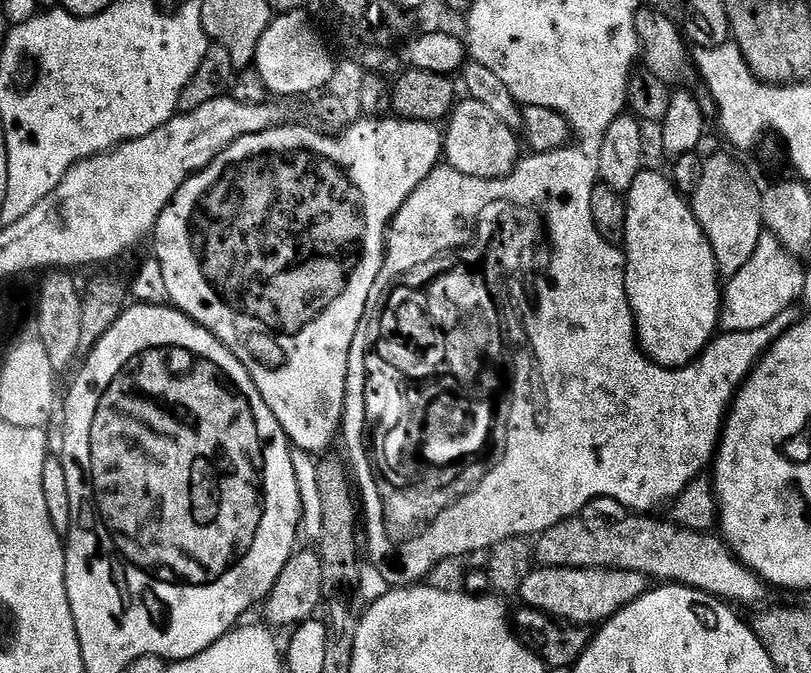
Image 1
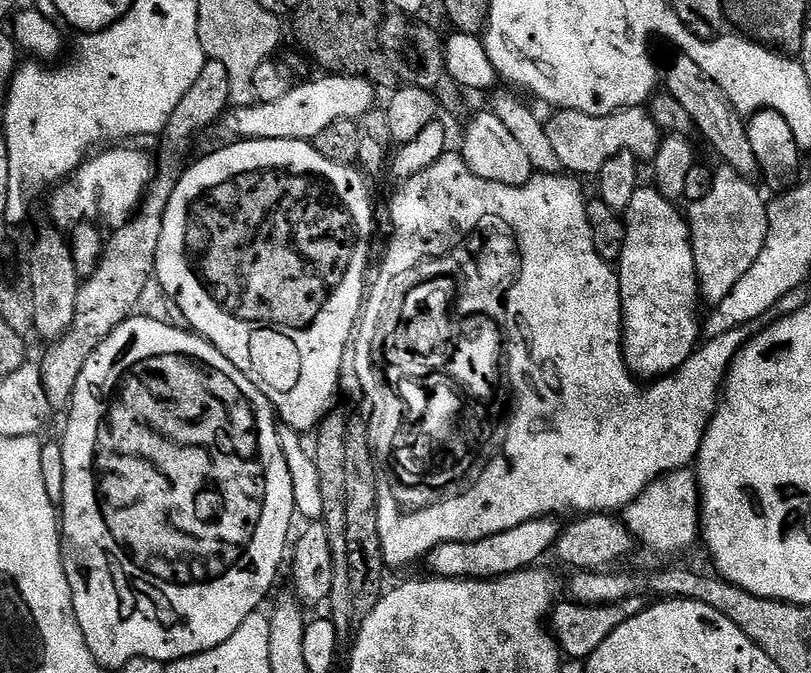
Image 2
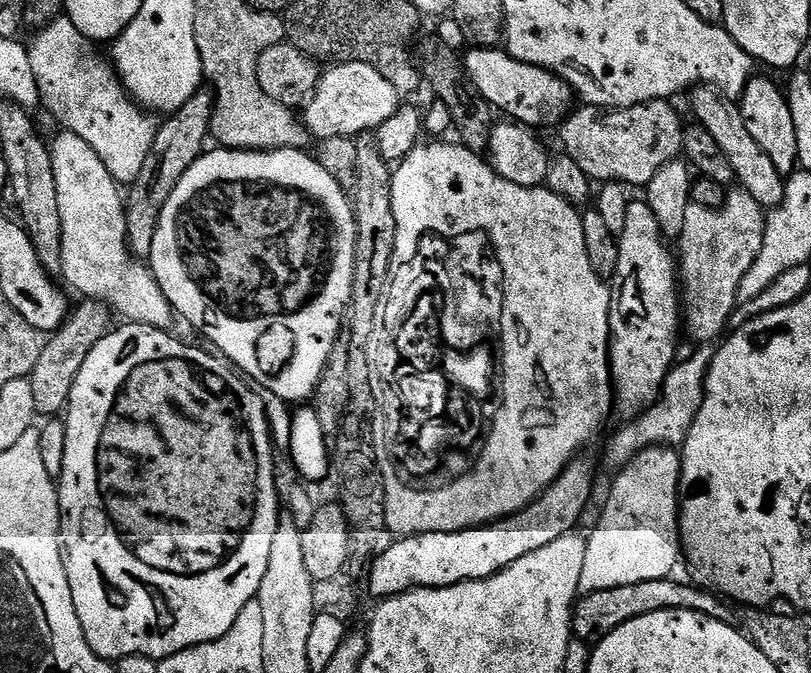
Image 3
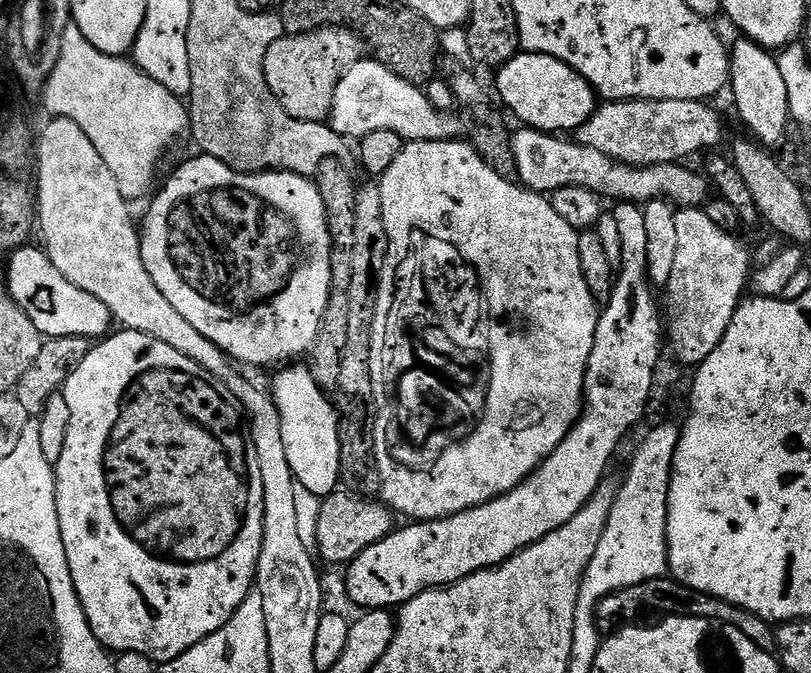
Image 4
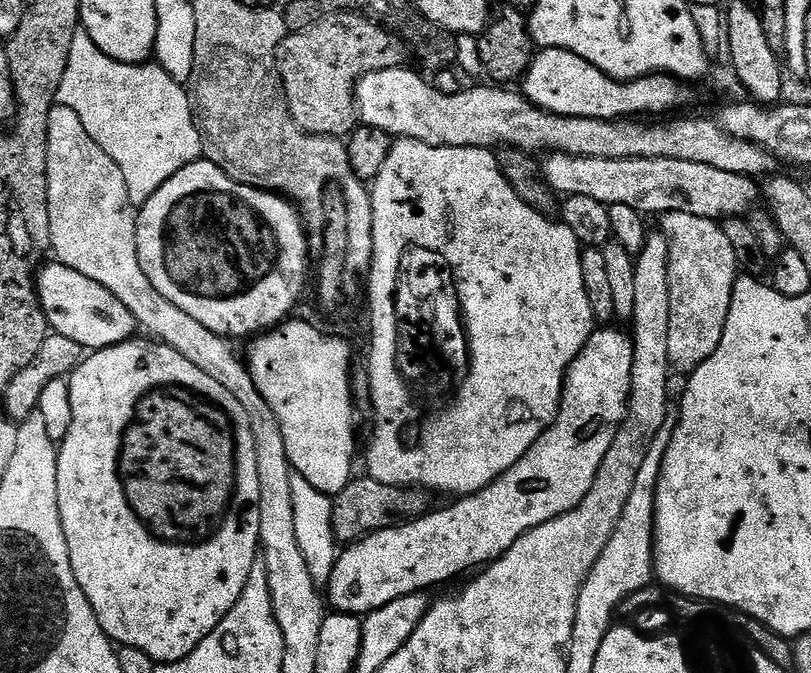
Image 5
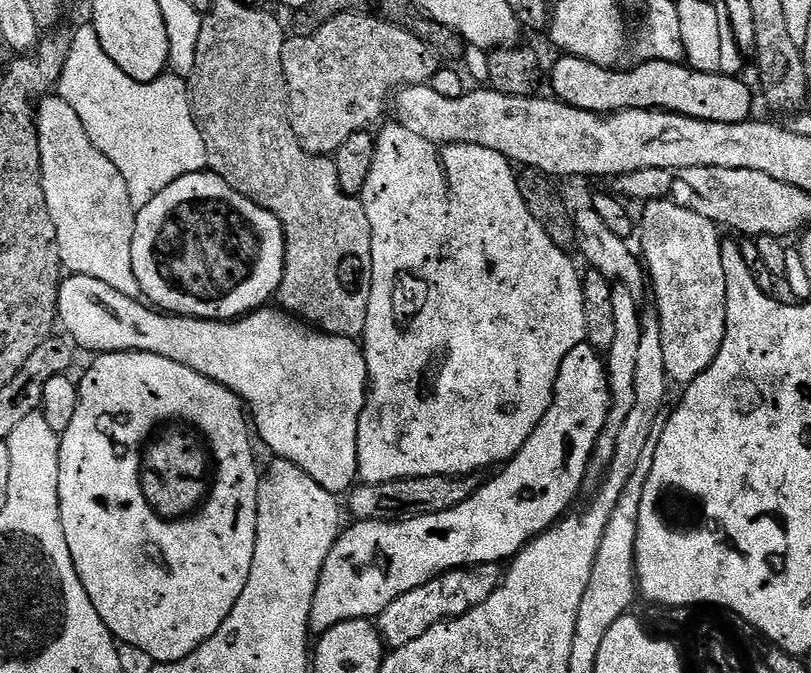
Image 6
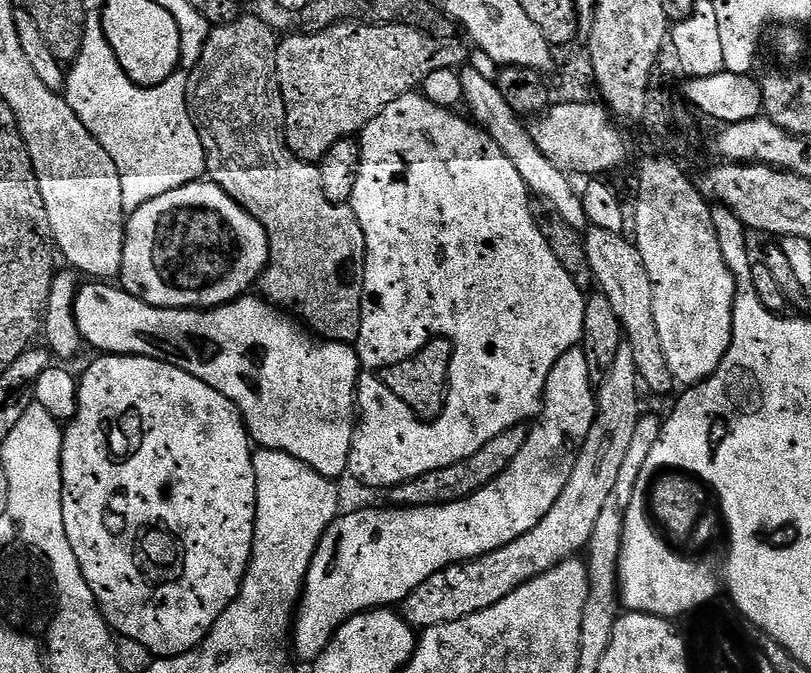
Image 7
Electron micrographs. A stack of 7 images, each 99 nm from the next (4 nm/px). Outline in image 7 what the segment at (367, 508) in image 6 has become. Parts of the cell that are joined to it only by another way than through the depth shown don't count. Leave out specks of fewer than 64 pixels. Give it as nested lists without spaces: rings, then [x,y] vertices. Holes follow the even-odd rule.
[[[527,427],[511,428],[498,434],[498,438],[486,442],[486,446],[482,446],[482,450],[478,450],[478,454],[474,454],[468,460],[458,462],[454,466],[446,466],[442,470],[430,470],[430,474],[422,474],[404,484],[396,485],[390,492],[391,503],[398,508],[433,508],[470,499],[475,492],[494,482],[494,478],[498,478],[498,474],[502,474],[506,466],[514,462],[514,458],[518,458],[518,450],[526,446],[528,434]]]

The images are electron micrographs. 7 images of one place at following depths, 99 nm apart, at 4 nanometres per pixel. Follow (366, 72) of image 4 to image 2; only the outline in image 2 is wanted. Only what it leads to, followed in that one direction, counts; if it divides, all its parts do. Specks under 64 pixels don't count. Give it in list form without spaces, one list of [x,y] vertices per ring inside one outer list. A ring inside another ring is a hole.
[[[324,74],[321,80],[316,80],[313,84],[300,84],[289,87],[286,94],[282,94],[282,98],[278,98],[275,102],[266,102],[265,104],[253,102],[247,106],[232,106],[228,111],[220,117],[218,121],[218,129],[220,132],[232,142],[241,140],[307,140],[315,141],[318,134],[322,134],[322,130],[326,130],[326,126],[335,120],[359,120],[362,114],[366,114],[374,106],[372,100],[372,92],[374,86],[369,80],[364,80],[360,76],[351,74]]]

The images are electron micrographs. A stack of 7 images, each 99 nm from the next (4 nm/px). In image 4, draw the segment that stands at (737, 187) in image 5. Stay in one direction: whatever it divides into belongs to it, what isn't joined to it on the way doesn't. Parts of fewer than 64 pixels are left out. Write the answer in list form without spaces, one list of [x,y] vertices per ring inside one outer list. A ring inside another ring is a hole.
[[[527,126],[521,127],[519,130],[521,132],[516,130],[511,133],[516,173],[519,183],[523,187],[529,188],[531,192],[551,194],[563,188],[578,186],[586,190],[594,190],[602,198],[608,199],[609,196],[612,202],[631,202],[643,206],[649,200],[666,199],[680,208],[700,208],[709,199],[710,181],[707,175],[700,173],[699,176],[694,169],[684,168],[688,166],[683,163],[655,164],[654,166],[642,166],[640,168],[637,164],[624,164],[621,160],[610,158],[606,154],[602,154],[602,150],[590,150],[579,144],[575,139],[565,138],[560,134],[539,132],[536,128]]]

